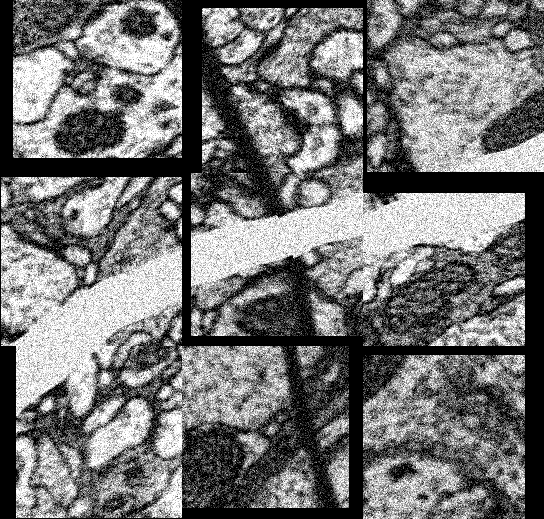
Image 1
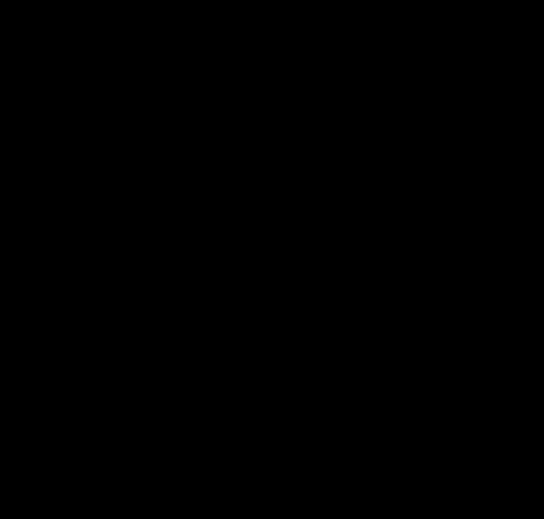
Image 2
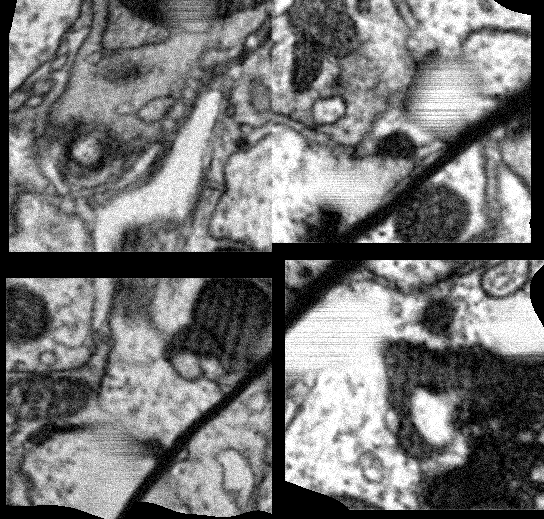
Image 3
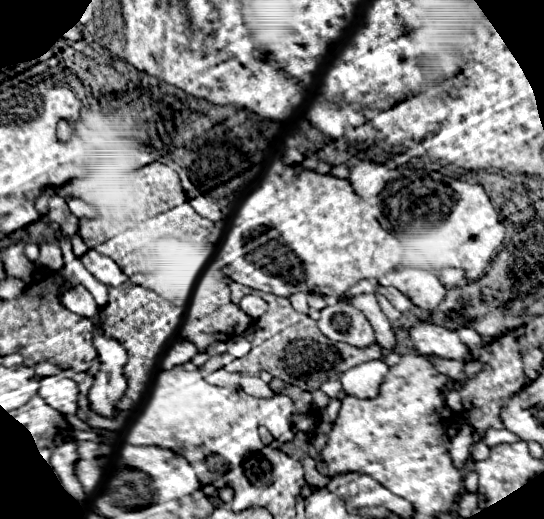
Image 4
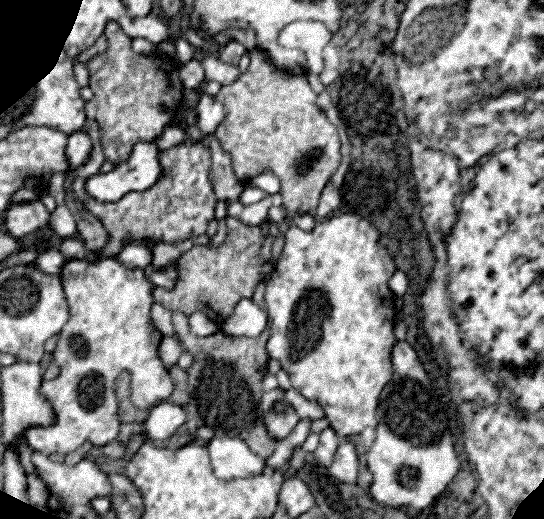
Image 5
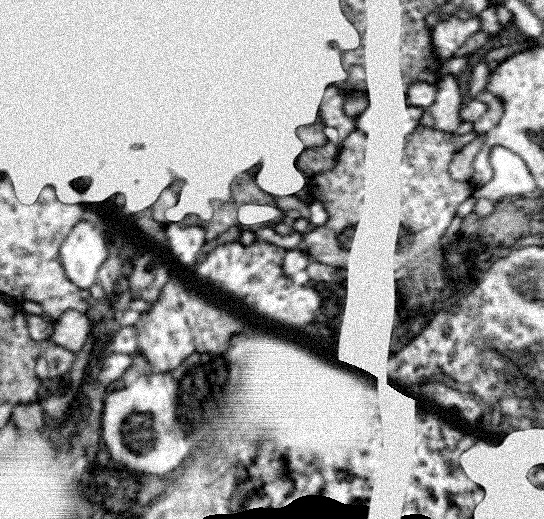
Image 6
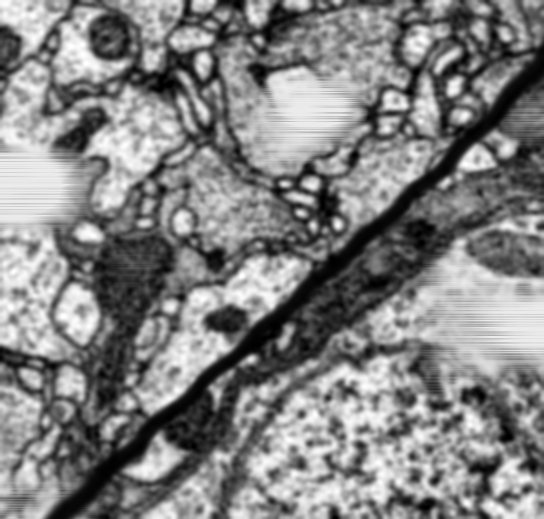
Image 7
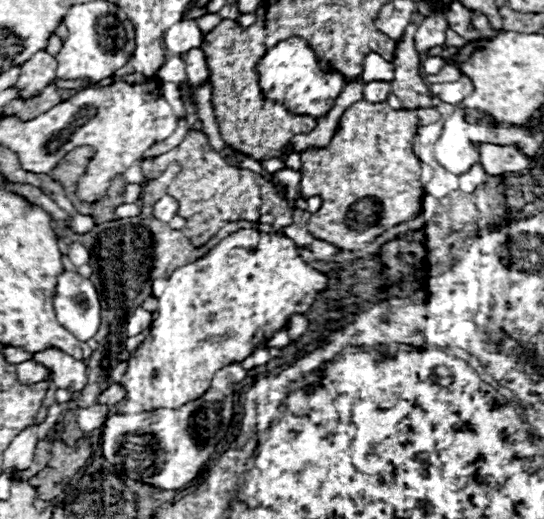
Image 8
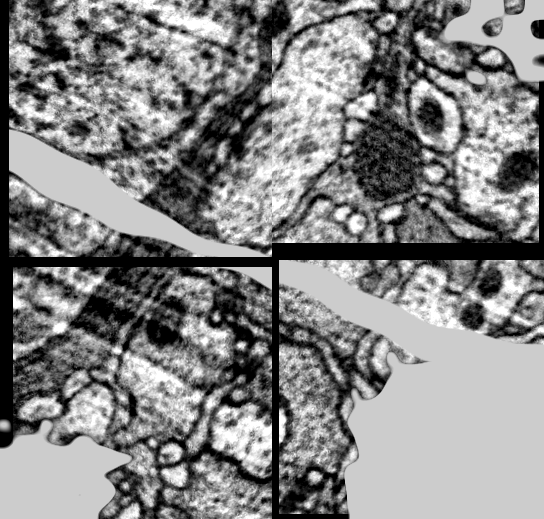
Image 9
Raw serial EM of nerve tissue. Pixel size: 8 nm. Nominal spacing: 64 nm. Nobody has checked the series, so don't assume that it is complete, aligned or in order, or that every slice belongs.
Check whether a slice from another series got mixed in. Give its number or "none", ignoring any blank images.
3

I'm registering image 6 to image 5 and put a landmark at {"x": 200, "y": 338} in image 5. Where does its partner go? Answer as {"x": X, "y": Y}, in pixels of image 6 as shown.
{"x": 150, "y": 213}

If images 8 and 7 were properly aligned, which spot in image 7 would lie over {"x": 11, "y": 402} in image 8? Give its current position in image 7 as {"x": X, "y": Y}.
{"x": 10, "y": 413}

